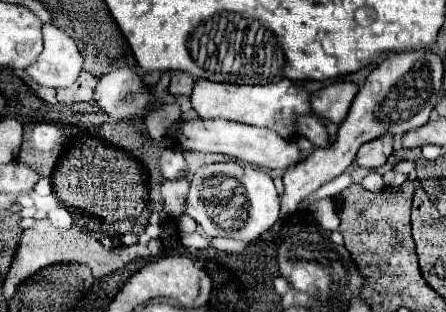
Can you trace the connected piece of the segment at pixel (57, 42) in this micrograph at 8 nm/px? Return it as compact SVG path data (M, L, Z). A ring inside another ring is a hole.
M52 23L42 25L44 51L26 73L40 85L60 89L70 87L82 71L82 55L76 43Z

